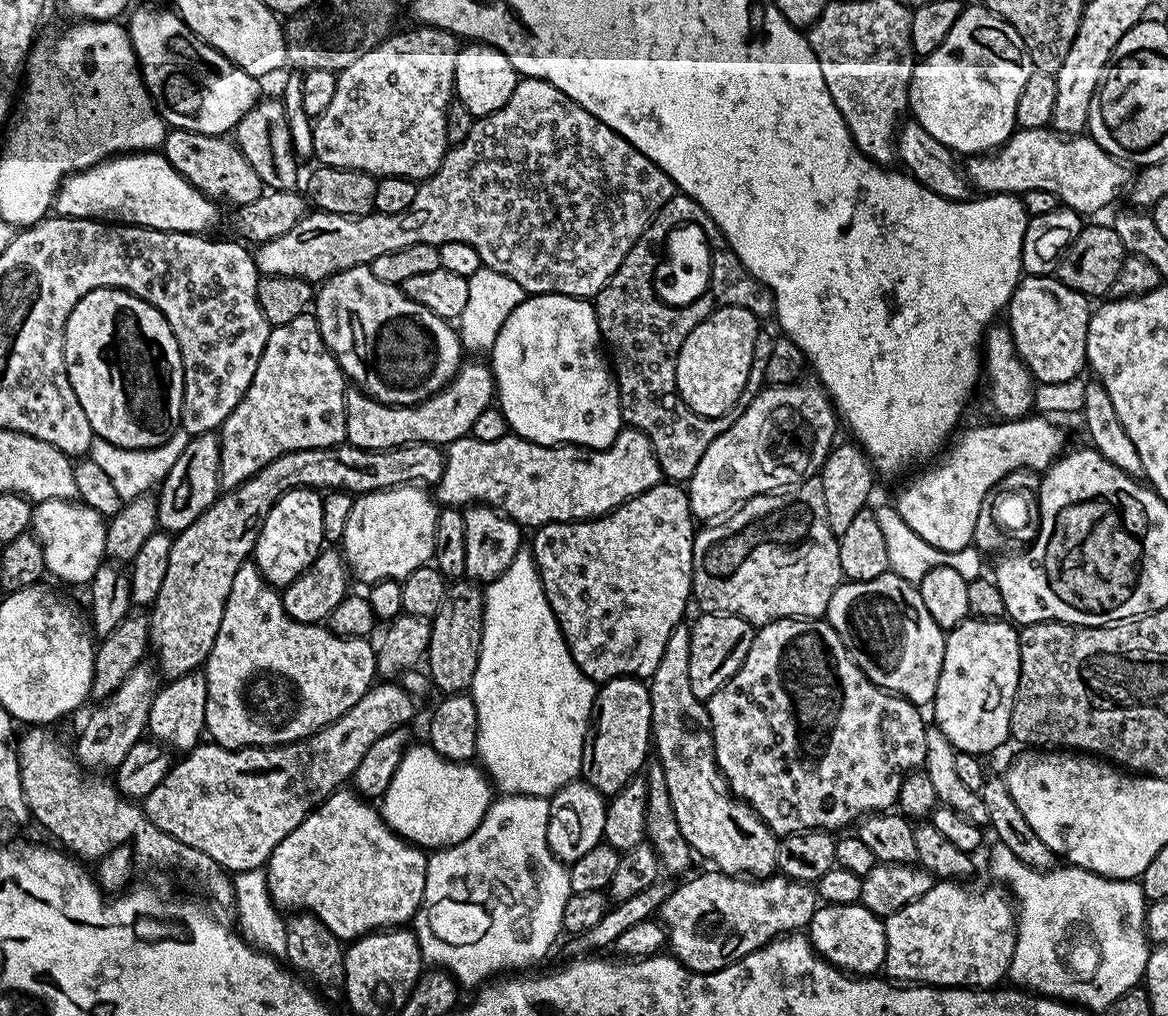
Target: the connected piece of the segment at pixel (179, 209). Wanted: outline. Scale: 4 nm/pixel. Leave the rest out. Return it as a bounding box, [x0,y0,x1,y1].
[54,151,217,233]

